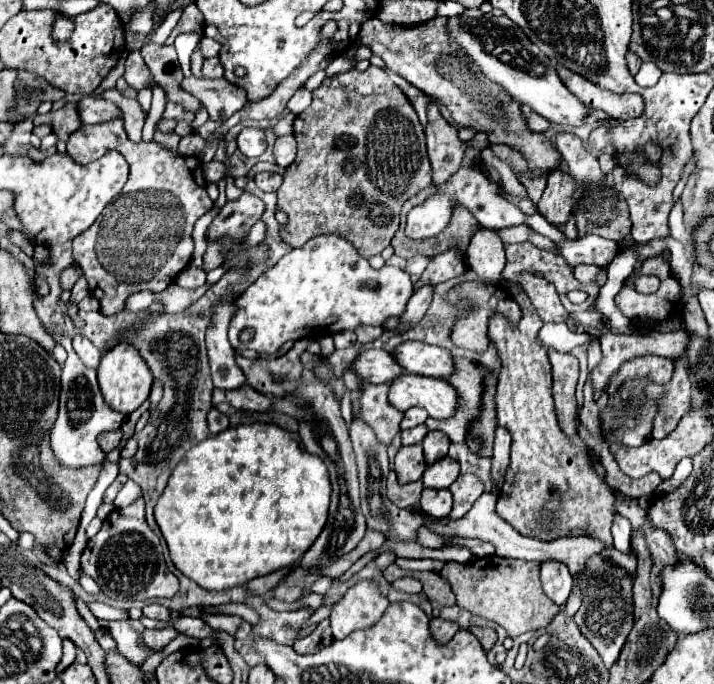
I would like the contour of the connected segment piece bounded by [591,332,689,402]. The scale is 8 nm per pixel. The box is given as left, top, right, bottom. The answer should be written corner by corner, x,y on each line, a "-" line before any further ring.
633,332
633,334
629,334
629,336
625,336
625,334
605,334
605,336
601,336
599,342
601,342
601,348
603,348
603,362
591,372
591,376
593,376
593,388
595,388
593,400
595,400
595,402
599,400
599,396
603,394
603,390
607,388
611,376
617,374
619,368
621,368
625,362
629,362
629,360
633,360
633,358
637,358
637,356
665,356
665,358
669,358
669,356
683,354
683,350
687,348
687,338
689,338
689,334
683,334
683,332
675,332
675,334

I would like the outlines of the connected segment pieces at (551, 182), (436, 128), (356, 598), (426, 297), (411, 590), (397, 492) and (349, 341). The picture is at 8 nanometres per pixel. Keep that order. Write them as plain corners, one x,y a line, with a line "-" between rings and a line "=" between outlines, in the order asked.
555,170
547,178
547,188
537,204
537,212
553,226
567,224
573,208
575,180
561,170
=
433,98
427,108
427,118
429,118
429,124
425,126
427,152
433,166
433,184
439,186
445,184
461,168
467,142
459,140
457,128
451,126
441,116
=
361,580
351,586
331,610
333,638
341,640
359,628
369,628
379,622
389,600
371,580
=
423,284
419,290
413,292
413,296
411,296
411,300
407,304
407,314
403,314
401,326
397,328
399,332
409,330
411,326
415,326
415,322
419,322
423,318
423,314
427,312
427,308
431,304
433,292
435,292
435,286
433,284
=
404,577
395,580
392,586
399,591
408,594
417,594
422,591
422,584
419,580
413,577
=
393,470
387,476
387,498
395,506
399,506
399,508
417,506
419,496
421,496
421,490
423,490
423,484
421,482
413,482
413,484
407,484
407,486
399,486
=
353,330
341,331
339,334
333,334
333,340
335,340
335,348
349,348
355,344
355,332

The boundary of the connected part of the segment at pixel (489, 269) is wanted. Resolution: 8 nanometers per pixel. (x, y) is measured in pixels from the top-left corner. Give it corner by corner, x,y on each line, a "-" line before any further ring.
479,230
465,252
465,264
485,280
499,282
505,268
505,246
497,232

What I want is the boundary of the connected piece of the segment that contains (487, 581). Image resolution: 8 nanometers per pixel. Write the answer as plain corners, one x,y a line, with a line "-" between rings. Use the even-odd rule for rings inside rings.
487,556
471,564
447,562
447,566
441,570
441,576
451,584
459,608
469,610
471,614
485,620
497,622
509,632
511,638
549,626
551,620
561,612
561,608
543,594
539,580
539,562

